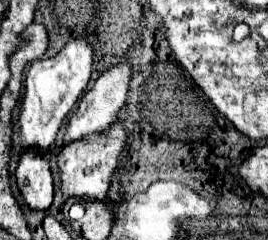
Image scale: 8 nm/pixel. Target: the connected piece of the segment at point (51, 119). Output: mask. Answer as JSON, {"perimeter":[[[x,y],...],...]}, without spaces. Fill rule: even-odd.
{"perimeter":[[[79,36],[71,40],[67,46],[63,46],[63,50],[59,50],[53,58],[33,62],[25,78],[25,96],[19,114],[23,150],[27,150],[29,146],[37,146],[37,150],[45,152],[55,142],[55,136],[65,116],[71,112],[81,92],[89,84],[93,72],[93,56],[95,54],[91,42],[85,36]]]}

